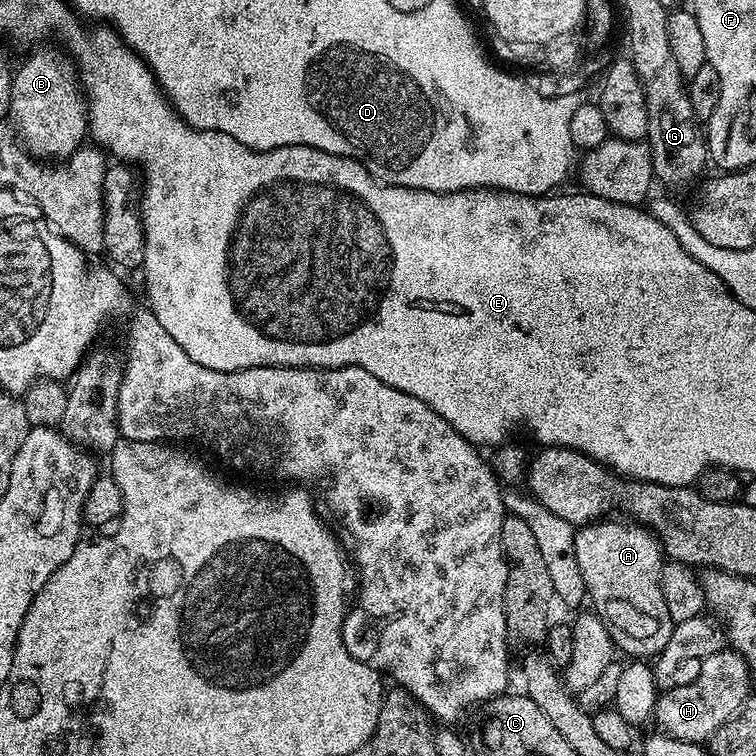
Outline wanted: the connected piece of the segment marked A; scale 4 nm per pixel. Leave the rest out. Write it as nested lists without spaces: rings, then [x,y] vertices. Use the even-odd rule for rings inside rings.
[[[601,518],[577,531],[574,551],[587,599],[590,604],[592,600],[591,607],[608,627],[613,645],[628,658],[659,656],[670,642],[674,625],[662,598],[660,566],[666,557],[655,532],[624,518]]]

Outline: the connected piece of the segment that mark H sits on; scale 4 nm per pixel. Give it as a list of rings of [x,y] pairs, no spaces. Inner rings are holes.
[[[725,650],[716,652],[710,658],[699,661],[700,673],[693,680],[677,682],[676,685],[661,691],[656,698],[654,709],[654,724],[659,731],[666,736],[672,736],[676,740],[685,740],[691,744],[704,744],[712,737],[714,730],[722,726],[730,717],[735,716],[753,691],[753,673],[748,671],[748,663],[737,652]]]

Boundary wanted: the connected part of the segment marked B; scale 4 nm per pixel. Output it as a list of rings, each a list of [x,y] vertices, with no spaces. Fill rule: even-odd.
[[[40,48],[30,53],[21,62],[20,68],[18,64],[12,77],[12,101],[8,116],[24,149],[44,162],[69,160],[88,136],[90,101],[78,79],[73,61],[65,56],[48,48]]]

